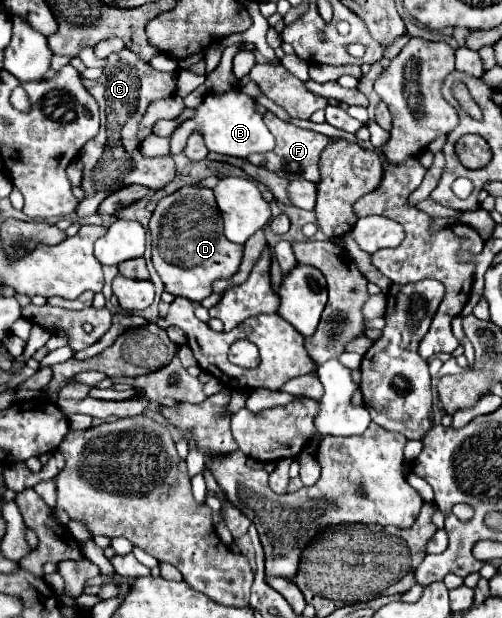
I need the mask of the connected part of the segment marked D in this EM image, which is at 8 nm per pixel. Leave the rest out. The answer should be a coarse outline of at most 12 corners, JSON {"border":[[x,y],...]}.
{"border":[[186,184],[152,212],[164,290],[194,302],[238,272],[214,192]]}

